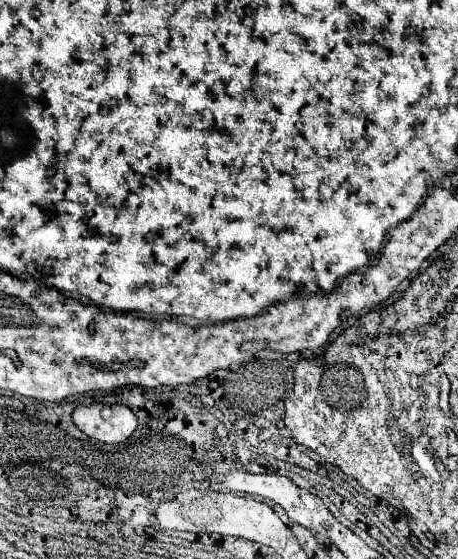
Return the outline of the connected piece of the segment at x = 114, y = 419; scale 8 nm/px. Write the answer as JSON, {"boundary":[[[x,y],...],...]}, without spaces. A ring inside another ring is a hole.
{"boundary":[[[91,404],[73,410],[73,424],[99,442],[119,444],[135,432],[137,416],[123,404]]]}

